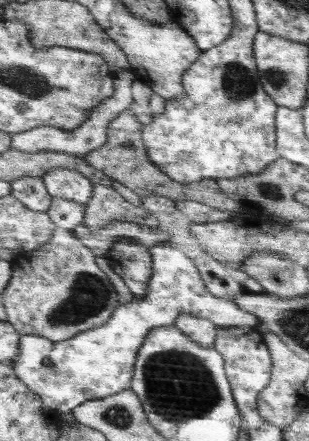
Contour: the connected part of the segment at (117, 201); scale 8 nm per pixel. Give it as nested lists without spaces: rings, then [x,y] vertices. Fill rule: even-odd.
[[[102,184],[93,185],[93,195],[86,207],[82,224],[92,227],[94,231],[112,221],[138,222],[144,226],[158,226],[154,215],[140,207],[133,206],[112,187]]]

